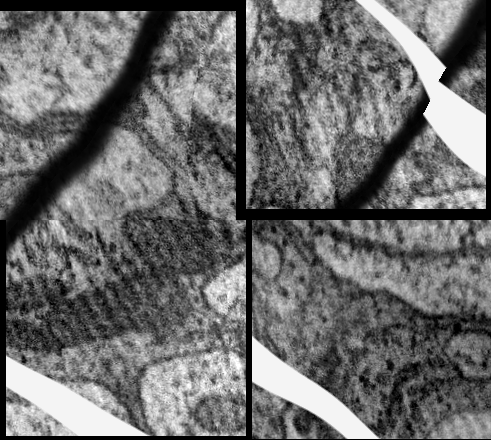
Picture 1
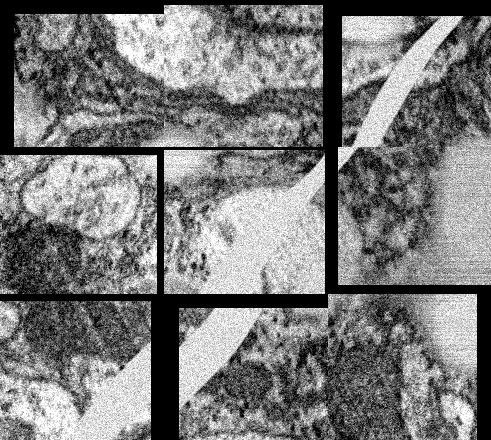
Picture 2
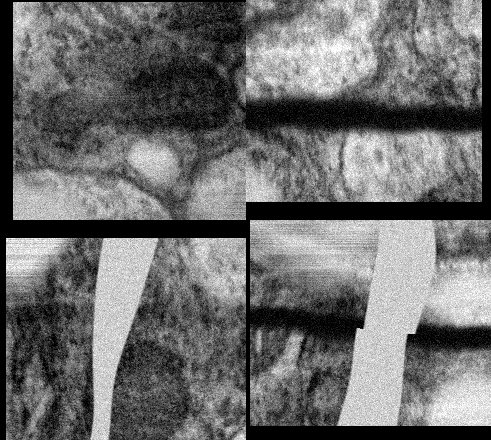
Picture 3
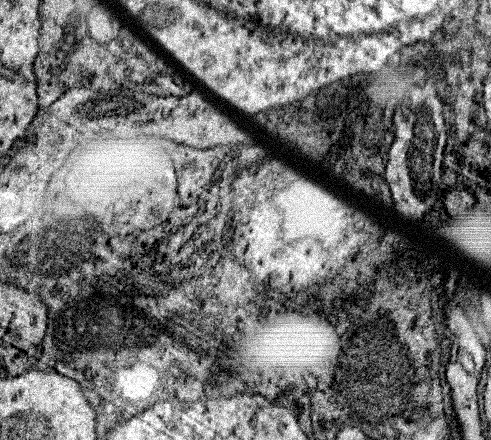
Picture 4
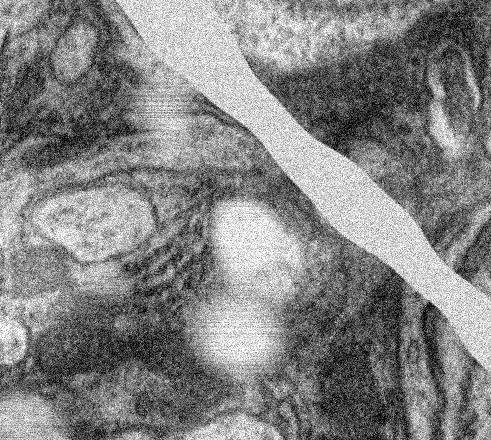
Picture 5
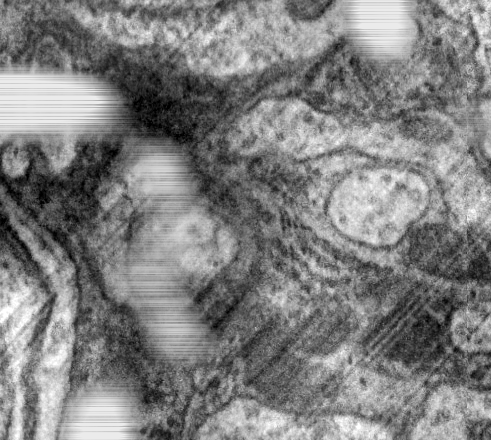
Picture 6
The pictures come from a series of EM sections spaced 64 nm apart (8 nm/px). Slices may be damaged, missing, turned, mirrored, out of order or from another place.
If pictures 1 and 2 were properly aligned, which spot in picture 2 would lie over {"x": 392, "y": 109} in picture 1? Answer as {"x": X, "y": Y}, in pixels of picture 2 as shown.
{"x": 348, "y": 323}

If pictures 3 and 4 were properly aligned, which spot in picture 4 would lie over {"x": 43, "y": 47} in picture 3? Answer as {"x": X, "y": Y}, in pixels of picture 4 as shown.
{"x": 228, "y": 265}

